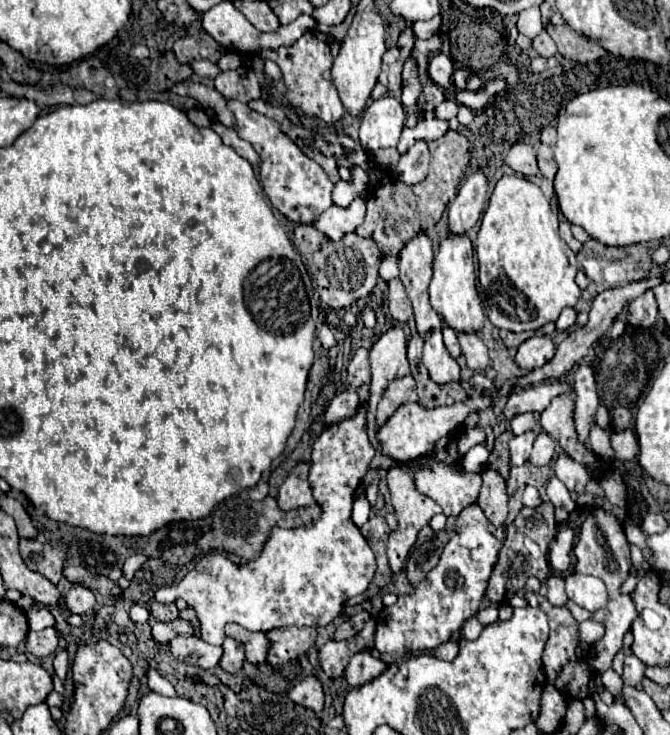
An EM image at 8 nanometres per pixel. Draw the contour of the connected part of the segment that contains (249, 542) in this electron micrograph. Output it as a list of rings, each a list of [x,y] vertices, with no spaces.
[[[235,495],[235,497],[229,497],[217,505],[217,509],[213,511],[213,523],[211,523],[209,533],[205,533],[193,545],[177,545],[173,549],[167,549],[163,553],[163,559],[171,561],[175,565],[185,565],[187,561],[193,561],[195,557],[205,555],[207,551],[227,551],[227,553],[235,553],[235,555],[251,561],[251,559],[257,559],[261,555],[263,543],[267,541],[273,527],[285,527],[285,529],[303,527],[303,525],[309,525],[311,521],[315,521],[317,517],[321,517],[319,505],[295,509],[295,511],[281,511],[273,497],[265,497],[263,501],[253,501],[249,497],[243,499],[241,495]]]

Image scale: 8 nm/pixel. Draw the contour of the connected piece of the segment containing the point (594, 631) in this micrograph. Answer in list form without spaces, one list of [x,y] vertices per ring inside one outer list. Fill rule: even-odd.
[[[593,619],[579,623],[579,639],[581,639],[581,641],[585,641],[585,643],[591,645],[591,643],[599,641],[601,637],[603,637],[603,625],[595,623]]]

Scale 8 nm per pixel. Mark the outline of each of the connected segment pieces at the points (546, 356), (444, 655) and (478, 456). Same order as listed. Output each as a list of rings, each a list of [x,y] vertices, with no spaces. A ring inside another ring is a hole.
[[[537,333],[535,337],[531,337],[519,345],[517,355],[515,355],[515,363],[521,369],[533,371],[533,369],[539,369],[545,363],[549,363],[553,359],[553,355],[555,355],[553,341],[547,335]]]
[[[449,639],[445,645],[439,645],[439,647],[435,649],[435,655],[437,655],[439,659],[451,661],[451,659],[457,655],[457,651],[459,651],[459,645],[457,645],[457,641],[455,641],[455,639]]]
[[[475,445],[467,451],[467,455],[463,457],[463,467],[469,471],[469,473],[481,473],[483,467],[487,465],[487,459],[489,459],[489,451],[485,445]]]

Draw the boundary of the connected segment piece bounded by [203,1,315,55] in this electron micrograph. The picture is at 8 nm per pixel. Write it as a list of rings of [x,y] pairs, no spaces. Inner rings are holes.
[[[221,1],[221,3],[217,3],[215,7],[211,7],[205,15],[203,15],[203,29],[219,43],[219,45],[225,45],[225,49],[229,49],[229,51],[237,51],[237,53],[243,53],[243,55],[255,55],[255,53],[259,53],[261,49],[279,49],[279,47],[289,47],[289,45],[293,45],[305,31],[309,31],[309,29],[313,29],[315,27],[315,19],[313,17],[309,17],[309,15],[301,15],[301,17],[297,17],[293,23],[289,23],[289,25],[281,25],[277,31],[273,31],[273,33],[261,33],[261,31],[257,31],[247,19],[245,19],[245,15],[239,11],[239,9],[235,9],[229,1]]]

